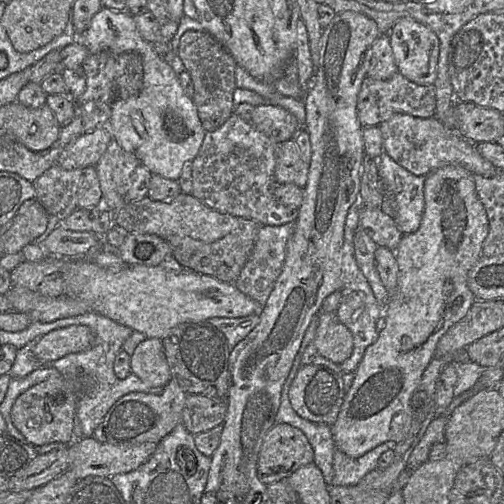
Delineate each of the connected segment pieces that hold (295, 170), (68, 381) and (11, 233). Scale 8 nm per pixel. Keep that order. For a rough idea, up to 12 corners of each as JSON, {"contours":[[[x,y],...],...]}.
{"contours":[[[294,139],[277,145],[277,185],[304,189],[309,165]],[[93,376],[51,377],[22,393],[11,420],[34,447],[71,444]],[[36,198],[24,201],[2,235],[13,254],[46,229],[48,213]]]}

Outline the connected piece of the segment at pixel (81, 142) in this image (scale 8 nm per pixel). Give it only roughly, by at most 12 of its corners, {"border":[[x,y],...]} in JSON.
{"border":[[100,127],[70,142],[57,164],[95,166],[112,140]]}

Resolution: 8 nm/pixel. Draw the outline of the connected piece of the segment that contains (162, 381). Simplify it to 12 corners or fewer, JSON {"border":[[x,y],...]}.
{"border":[[159,338],[137,345],[131,373],[151,387],[172,378]]}

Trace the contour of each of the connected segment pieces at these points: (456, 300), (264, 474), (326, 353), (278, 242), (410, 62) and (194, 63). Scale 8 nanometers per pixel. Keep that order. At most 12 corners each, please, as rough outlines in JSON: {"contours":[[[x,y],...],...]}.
{"contours":[[[473,174],[425,178],[385,328],[331,426],[358,458],[405,439],[439,340],[476,300]],[[275,423],[257,476],[270,485],[312,462],[304,433]],[[320,312],[312,343],[324,358],[342,364],[353,335],[336,312]],[[296,222],[261,226],[235,281],[264,306]],[[401,18],[389,31],[398,72],[433,85],[439,39]],[[187,31],[178,57],[206,132],[234,113],[237,63],[213,35]]]}

